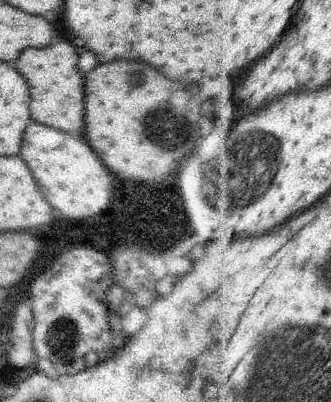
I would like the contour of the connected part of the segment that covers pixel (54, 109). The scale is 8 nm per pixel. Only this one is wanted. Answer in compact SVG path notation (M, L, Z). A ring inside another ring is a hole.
M54 41L50 46L37 49L28 47L13 64L30 87L29 111L31 120L80 135L85 125L85 77L78 70L80 55L70 41Z

